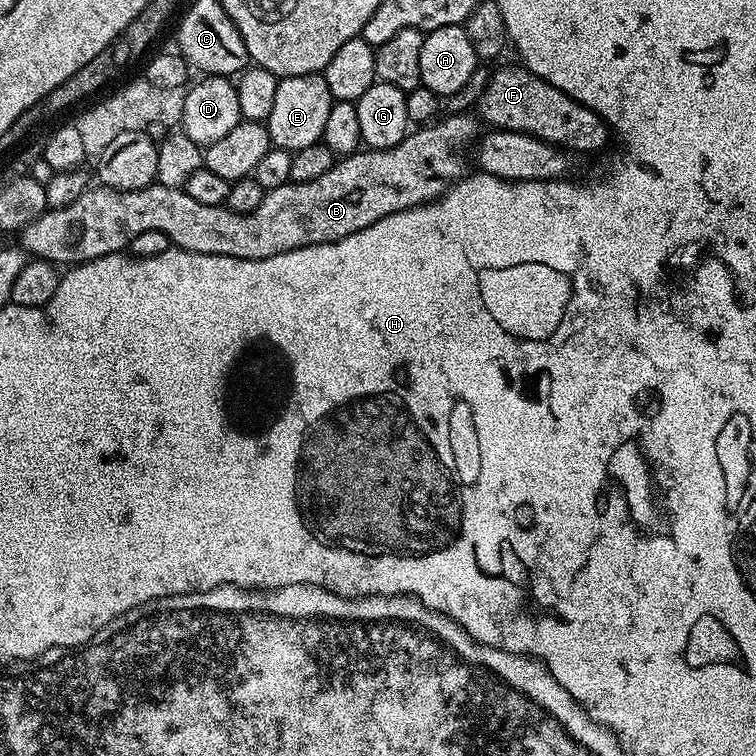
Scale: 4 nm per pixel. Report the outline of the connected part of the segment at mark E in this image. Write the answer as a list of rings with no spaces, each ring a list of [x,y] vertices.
[[[311,72],[278,79],[278,90],[274,93],[274,106],[270,109],[266,121],[272,147],[296,153],[304,147],[321,143],[326,130],[326,117],[330,115],[333,103],[330,86],[326,86],[323,75]]]

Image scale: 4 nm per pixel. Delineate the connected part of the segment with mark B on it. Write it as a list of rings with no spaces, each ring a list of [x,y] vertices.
[[[472,114],[445,115],[427,126],[409,131],[404,140],[398,142],[398,146],[357,150],[351,156],[337,159],[333,167],[326,170],[326,174],[314,181],[289,182],[286,186],[278,186],[278,190],[265,192],[262,202],[258,202],[258,210],[246,214],[238,214],[223,204],[206,206],[198,202],[198,198],[190,198],[183,187],[171,188],[154,183],[149,188],[127,192],[92,186],[70,206],[49,208],[42,213],[19,233],[18,240],[27,253],[49,260],[57,266],[75,266],[85,260],[108,256],[111,252],[124,252],[132,245],[134,238],[138,238],[138,234],[146,234],[146,230],[162,230],[162,234],[170,237],[173,245],[182,250],[247,260],[270,258],[274,254],[315,244],[333,244],[370,226],[375,220],[407,208],[416,208],[420,204],[431,204],[440,199],[456,181],[463,180],[466,175],[464,147],[468,143],[469,147],[477,139],[476,124],[477,117]]]

